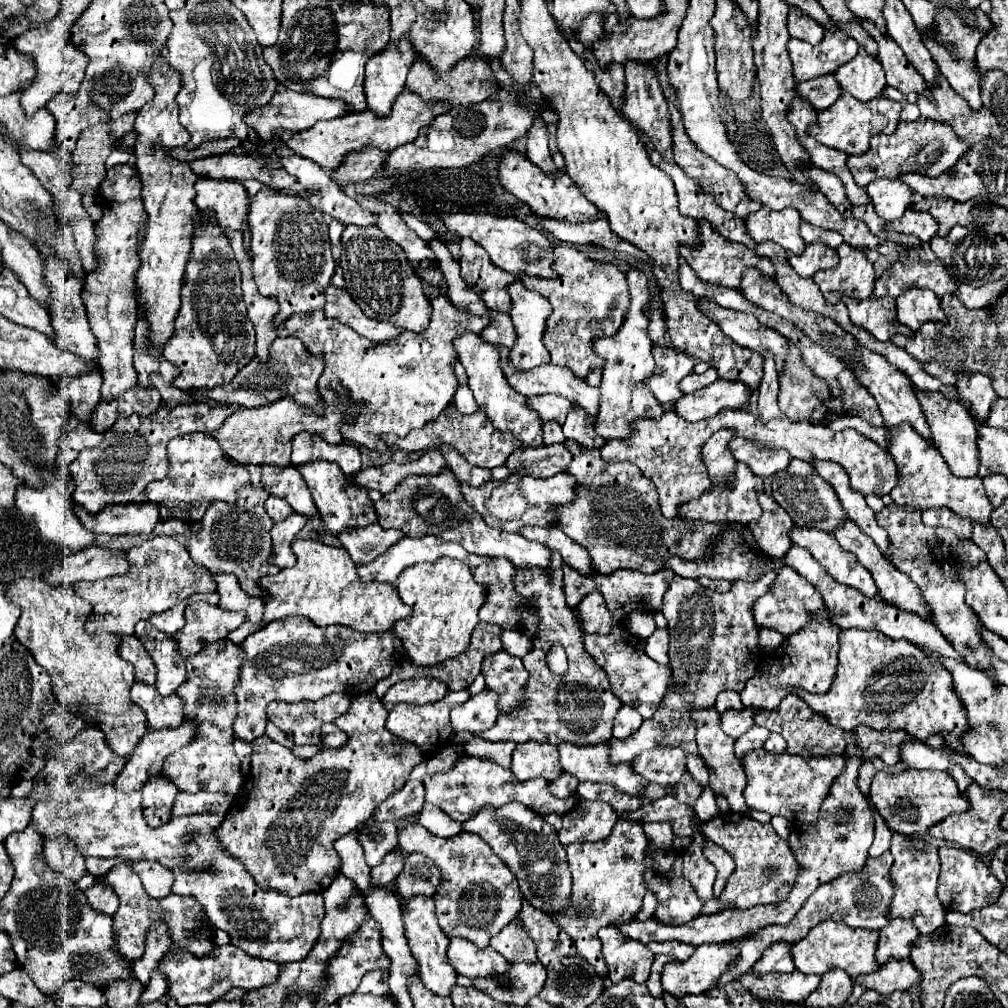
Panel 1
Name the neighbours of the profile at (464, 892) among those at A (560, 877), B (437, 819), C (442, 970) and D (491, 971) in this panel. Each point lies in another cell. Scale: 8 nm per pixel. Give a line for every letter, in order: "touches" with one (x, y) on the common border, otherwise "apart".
A: touches (499, 858)
B: touches (438, 835)
C: touches (437, 919)
D: touches (470, 941)

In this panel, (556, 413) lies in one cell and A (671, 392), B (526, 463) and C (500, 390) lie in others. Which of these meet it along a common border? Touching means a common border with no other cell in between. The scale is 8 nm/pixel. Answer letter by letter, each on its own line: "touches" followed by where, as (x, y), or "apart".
A: apart
B: apart
C: touches (533, 410)

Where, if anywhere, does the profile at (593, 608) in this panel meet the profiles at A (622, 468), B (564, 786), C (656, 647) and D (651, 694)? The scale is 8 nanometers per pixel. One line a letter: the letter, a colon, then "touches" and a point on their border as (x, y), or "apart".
A: apart
B: apart
C: apart
D: touches (599, 632)

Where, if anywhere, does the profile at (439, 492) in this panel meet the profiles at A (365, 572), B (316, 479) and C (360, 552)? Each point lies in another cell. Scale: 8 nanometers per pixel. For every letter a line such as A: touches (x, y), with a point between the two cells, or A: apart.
A: touches (452, 541)
B: touches (376, 512)
C: touches (392, 528)

